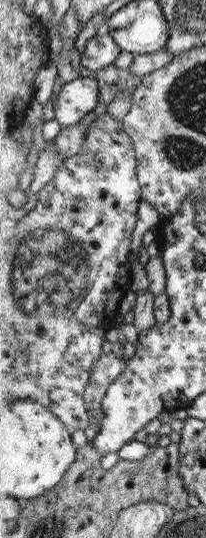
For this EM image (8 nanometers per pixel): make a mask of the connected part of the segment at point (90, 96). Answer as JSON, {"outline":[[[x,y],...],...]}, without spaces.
{"outline":[[[97,73],[86,79],[76,79],[61,91],[56,99],[56,117],[62,127],[78,125],[100,103]]]}

